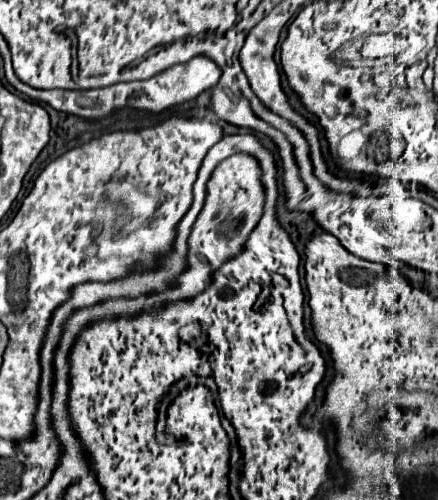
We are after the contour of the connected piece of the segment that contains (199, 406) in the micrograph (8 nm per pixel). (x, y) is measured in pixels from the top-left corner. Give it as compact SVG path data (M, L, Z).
M204 386L181 390L167 412L168 433L175 432L175 436L179 436L187 424L191 424L191 428L195 428L195 424L211 424L211 428L221 428L214 401L212 393Z

